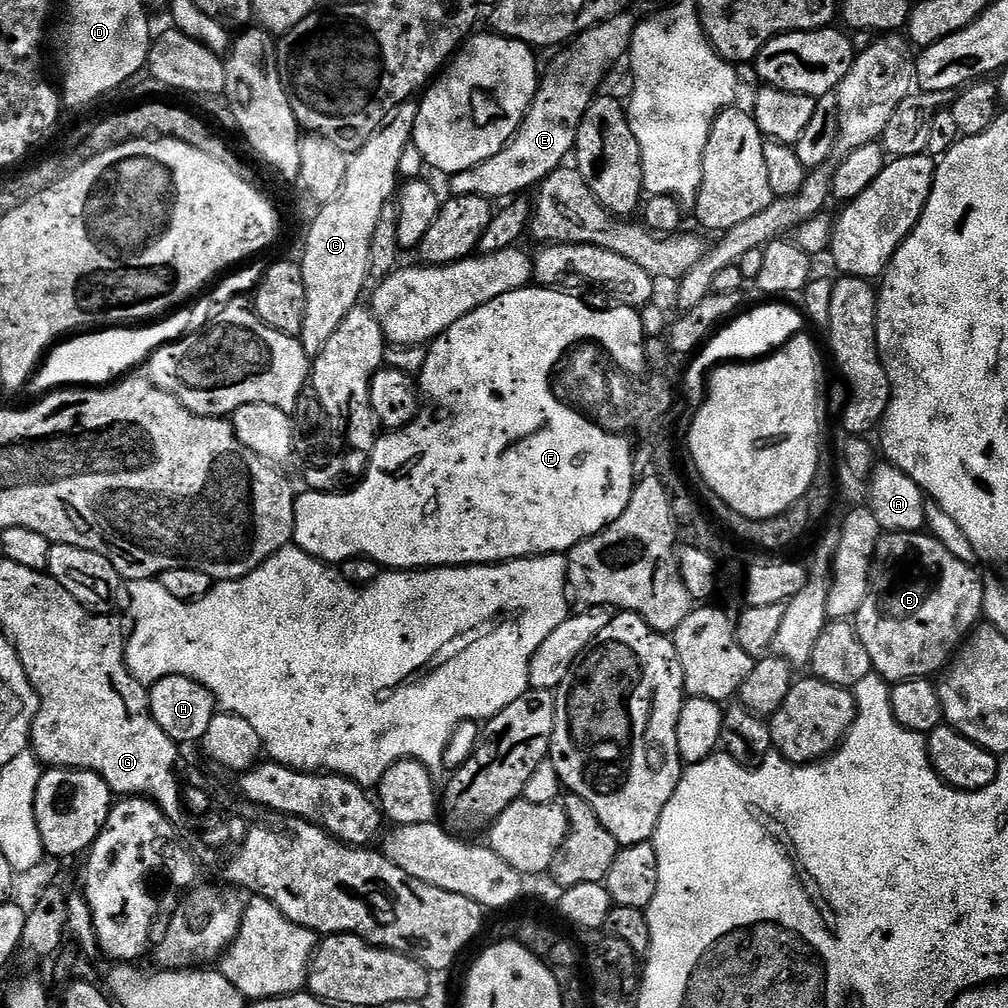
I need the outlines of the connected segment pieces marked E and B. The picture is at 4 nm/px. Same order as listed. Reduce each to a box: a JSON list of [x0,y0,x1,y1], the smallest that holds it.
[[451,14,635,201],[854,531,986,682]]

